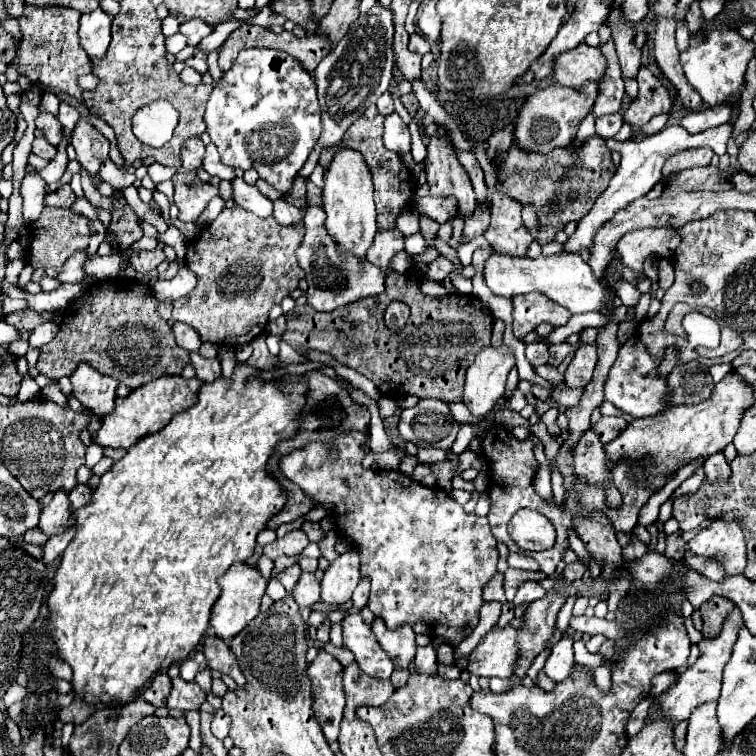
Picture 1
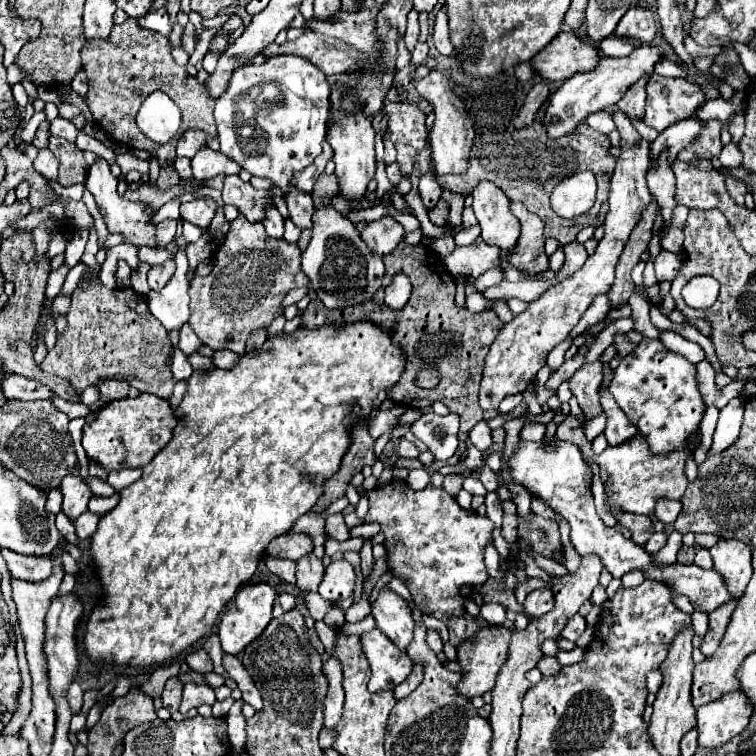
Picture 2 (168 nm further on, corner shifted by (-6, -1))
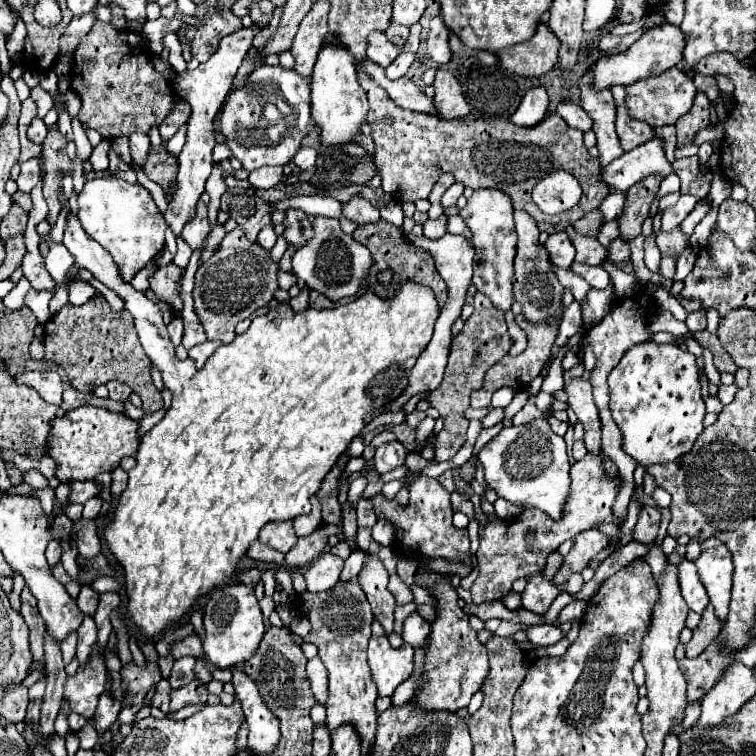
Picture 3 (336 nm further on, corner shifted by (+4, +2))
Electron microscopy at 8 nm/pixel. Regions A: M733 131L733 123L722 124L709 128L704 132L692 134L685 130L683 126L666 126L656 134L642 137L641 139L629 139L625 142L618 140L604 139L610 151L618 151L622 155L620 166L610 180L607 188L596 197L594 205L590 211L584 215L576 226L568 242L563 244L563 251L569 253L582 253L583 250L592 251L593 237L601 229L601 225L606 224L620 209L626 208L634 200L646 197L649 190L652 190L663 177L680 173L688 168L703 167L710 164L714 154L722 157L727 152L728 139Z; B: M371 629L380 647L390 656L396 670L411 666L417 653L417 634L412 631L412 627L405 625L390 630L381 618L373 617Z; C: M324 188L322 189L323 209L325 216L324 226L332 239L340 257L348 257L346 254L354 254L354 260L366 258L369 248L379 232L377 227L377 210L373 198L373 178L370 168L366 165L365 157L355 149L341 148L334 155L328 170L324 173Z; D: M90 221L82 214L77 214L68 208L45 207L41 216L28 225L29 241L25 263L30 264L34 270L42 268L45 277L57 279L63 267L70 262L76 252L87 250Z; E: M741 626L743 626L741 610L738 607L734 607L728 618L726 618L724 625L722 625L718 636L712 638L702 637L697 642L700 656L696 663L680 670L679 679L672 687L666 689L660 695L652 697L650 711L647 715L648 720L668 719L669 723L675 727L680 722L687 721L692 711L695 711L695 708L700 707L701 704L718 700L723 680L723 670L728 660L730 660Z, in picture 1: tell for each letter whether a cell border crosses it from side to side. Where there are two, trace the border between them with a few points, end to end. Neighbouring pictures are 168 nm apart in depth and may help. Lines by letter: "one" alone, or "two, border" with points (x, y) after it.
A: two, border (714, 153), (706, 146), (690, 147), (678, 151), (661, 167), (660, 175), (662, 177)
B: one
C: one
D: one
E: one

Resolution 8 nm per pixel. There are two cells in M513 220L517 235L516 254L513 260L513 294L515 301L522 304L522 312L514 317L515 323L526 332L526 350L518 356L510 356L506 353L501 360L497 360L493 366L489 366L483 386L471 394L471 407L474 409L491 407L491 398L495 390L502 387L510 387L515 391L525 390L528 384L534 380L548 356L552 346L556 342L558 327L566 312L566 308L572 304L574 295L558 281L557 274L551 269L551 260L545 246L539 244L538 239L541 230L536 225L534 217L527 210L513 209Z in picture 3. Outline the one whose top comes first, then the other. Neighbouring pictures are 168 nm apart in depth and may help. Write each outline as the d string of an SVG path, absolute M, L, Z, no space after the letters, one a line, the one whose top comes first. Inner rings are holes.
M513 209L513 220L517 235L516 254L513 260L513 294L515 301L522 304L521 314L536 323L561 309L561 290L565 287L551 269L551 260L545 246L538 242L541 230L536 225L534 217L527 210Z
M568 288L562 289L561 293L561 309L556 311L554 315L549 315L547 319L534 323L525 318L523 314L518 314L518 316L514 317L515 323L526 332L528 346L526 346L526 350L524 350L522 354L510 356L509 353L506 353L501 360L497 360L493 366L489 366L485 374L483 386L480 387L480 390L476 390L471 394L472 408L490 408L491 398L492 395L494 395L495 390L502 387L510 387L515 391L525 390L528 388L528 384L540 374L540 370L542 370L542 367L546 364L546 360L548 360L548 356L551 354L550 350L552 350L552 346L554 346L554 343L556 342L556 336L559 330L558 327L563 318L562 316L564 316L566 308L568 308L575 299L572 291Z

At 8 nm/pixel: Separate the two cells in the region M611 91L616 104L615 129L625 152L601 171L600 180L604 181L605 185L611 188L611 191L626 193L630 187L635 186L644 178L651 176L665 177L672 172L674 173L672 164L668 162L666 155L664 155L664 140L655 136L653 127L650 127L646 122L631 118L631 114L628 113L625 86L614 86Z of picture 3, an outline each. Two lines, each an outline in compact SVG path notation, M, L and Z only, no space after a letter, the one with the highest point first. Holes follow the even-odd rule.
M617 85L611 89L616 104L615 129L624 151L633 150L648 139L655 138L654 128L646 122L631 118L628 113L627 91L625 86Z
M655 136L610 162L601 171L600 180L604 181L611 191L626 193L644 178L668 176L674 173L674 170L664 153L664 140Z

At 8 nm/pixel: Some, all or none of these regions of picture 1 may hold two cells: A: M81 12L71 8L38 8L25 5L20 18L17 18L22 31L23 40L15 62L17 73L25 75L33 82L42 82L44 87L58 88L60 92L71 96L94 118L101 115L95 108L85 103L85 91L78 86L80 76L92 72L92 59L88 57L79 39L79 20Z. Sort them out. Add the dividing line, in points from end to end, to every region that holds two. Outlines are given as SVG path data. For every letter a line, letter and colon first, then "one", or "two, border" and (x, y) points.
A: one

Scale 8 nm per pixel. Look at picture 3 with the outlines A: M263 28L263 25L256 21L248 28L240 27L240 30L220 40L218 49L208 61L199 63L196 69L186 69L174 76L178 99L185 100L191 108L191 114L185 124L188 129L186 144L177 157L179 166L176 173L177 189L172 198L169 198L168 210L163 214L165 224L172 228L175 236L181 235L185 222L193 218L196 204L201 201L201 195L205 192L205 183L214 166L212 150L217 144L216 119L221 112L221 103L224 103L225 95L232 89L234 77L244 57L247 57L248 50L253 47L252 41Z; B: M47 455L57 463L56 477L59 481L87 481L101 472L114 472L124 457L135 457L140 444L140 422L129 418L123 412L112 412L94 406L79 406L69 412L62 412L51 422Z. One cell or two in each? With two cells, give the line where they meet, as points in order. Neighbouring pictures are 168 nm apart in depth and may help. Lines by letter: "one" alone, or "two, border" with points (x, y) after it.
A: one
B: one

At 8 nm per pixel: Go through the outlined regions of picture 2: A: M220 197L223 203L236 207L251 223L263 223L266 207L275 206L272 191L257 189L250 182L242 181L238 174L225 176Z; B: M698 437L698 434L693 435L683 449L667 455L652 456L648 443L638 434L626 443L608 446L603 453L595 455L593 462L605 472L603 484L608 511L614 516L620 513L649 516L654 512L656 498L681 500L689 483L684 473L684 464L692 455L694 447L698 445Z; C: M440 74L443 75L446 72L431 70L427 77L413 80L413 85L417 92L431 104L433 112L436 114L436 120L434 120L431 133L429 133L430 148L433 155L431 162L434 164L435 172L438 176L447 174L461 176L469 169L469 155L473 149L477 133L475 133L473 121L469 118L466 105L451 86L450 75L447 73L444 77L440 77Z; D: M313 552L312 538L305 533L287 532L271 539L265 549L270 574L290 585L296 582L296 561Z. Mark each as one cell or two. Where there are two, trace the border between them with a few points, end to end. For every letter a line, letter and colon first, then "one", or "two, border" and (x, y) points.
A: one
B: one
C: one
D: two, border (267, 555), (290, 558), (295, 562)

